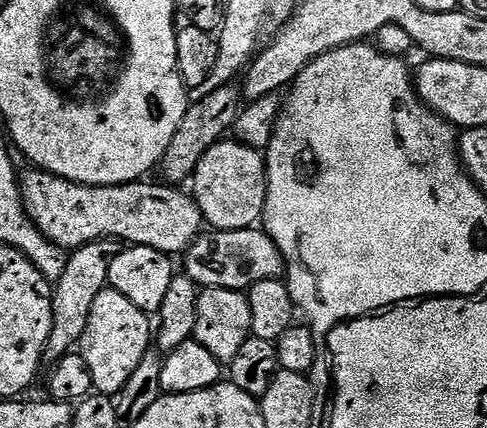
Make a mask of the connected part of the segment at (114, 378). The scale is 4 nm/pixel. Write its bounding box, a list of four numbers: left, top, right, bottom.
[81,289,153,396]

